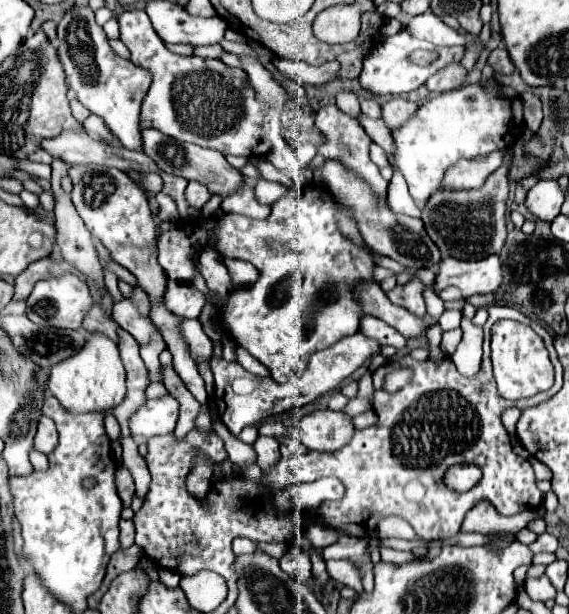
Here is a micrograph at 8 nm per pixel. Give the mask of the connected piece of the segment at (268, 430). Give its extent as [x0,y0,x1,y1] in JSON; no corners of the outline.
[259,411,353,451]

